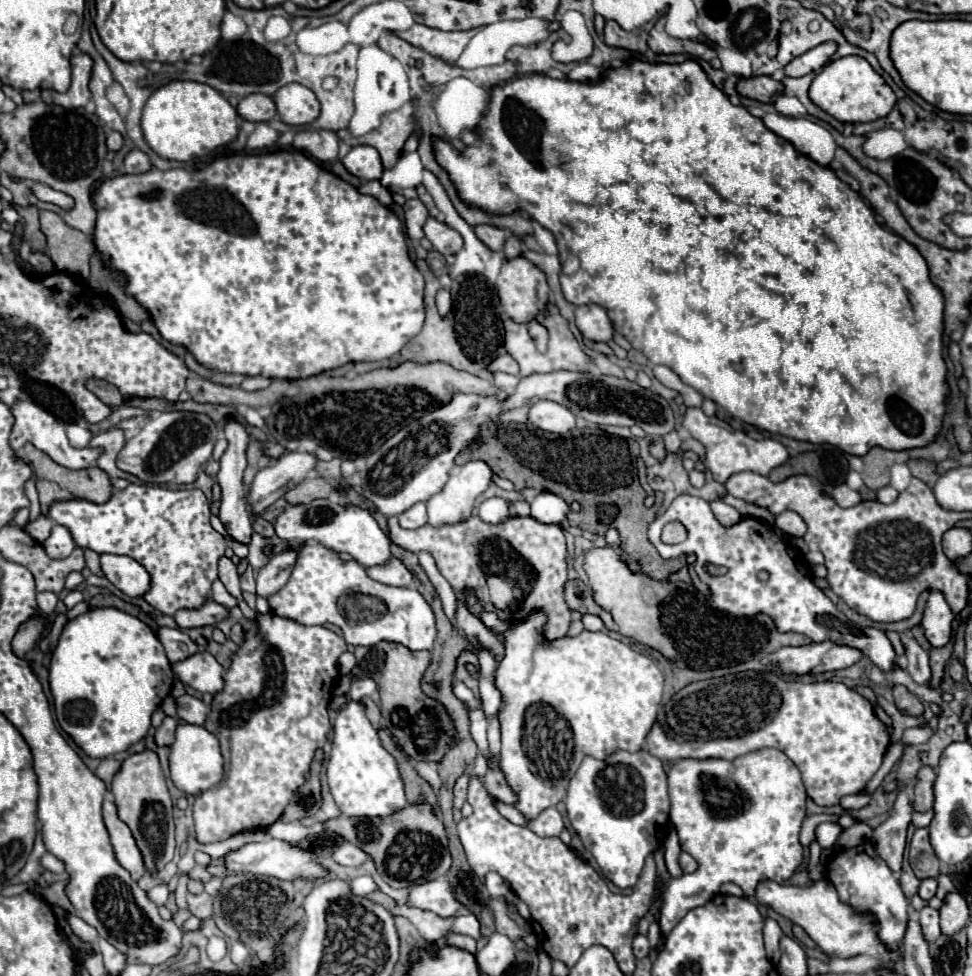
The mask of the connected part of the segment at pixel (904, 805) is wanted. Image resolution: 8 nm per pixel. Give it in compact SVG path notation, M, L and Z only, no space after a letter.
M902 789L898 791L898 799L894 803L894 811L890 817L874 829L874 845L876 853L888 863L888 867L894 873L900 873L902 869L902 855L906 847L906 829L910 825L912 817L912 801L910 791Z

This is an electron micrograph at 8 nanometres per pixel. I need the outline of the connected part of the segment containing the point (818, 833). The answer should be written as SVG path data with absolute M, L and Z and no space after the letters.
M818 826L815 831L816 841L822 849L832 848L842 831L841 826Z

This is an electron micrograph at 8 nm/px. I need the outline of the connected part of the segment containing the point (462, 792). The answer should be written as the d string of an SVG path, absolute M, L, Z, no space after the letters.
M460 775L454 783L454 809L460 809L466 803L466 785L468 785L468 777Z

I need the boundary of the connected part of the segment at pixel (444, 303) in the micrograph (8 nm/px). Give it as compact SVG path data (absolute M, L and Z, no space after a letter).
M440 289L438 295L436 295L436 307L442 315L446 315L450 309L452 309L452 299L450 299L450 291L446 289Z

